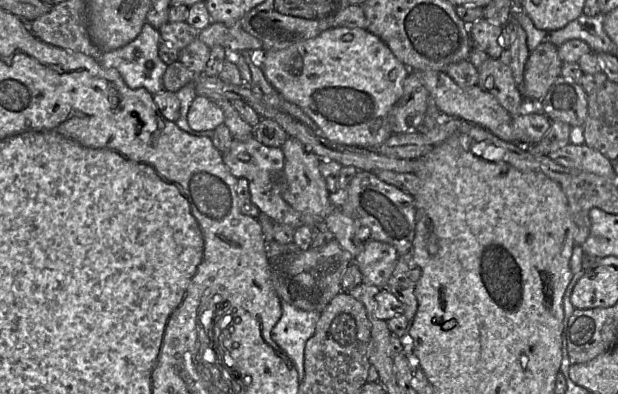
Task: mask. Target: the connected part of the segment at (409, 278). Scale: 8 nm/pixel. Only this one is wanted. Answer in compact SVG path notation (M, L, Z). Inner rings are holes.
M411 253L400 255L386 286L386 290L403 304L403 315L409 320L410 325L418 308L415 286L420 276L421 271L414 264Z

